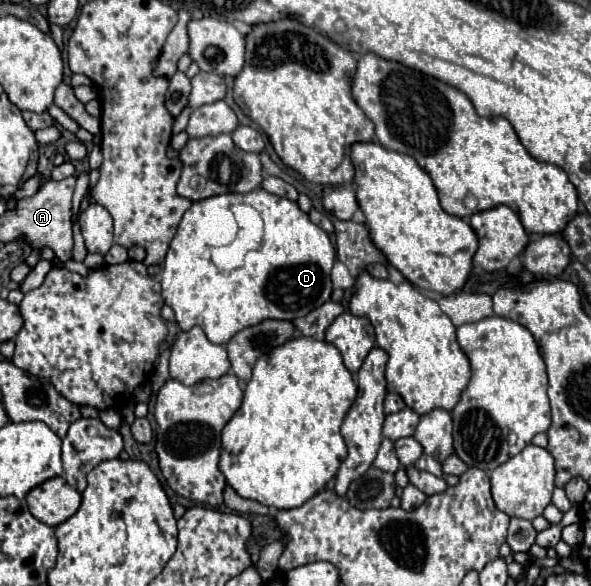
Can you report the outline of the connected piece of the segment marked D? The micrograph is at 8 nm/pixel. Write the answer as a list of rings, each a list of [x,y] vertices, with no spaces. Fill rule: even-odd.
[[[263,188],[246,194],[228,192],[193,202],[183,214],[163,262],[161,296],[173,308],[183,332],[201,326],[213,344],[225,346],[239,330],[261,320],[295,320],[325,304],[333,290],[329,278],[333,262],[335,248],[329,236],[301,212],[297,202],[269,194]],[[239,204],[253,206],[261,212],[261,246],[243,256],[241,268],[225,272],[213,264],[211,248],[227,246],[235,240],[239,224],[233,206]]]

